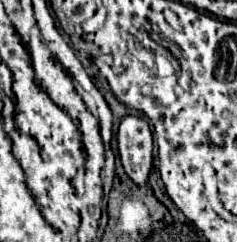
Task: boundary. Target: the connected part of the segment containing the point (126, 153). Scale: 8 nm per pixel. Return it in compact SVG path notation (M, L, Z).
M125 116L117 130L117 148L125 174L143 186L153 166L153 136L149 124L139 116Z

